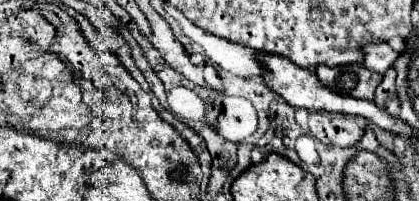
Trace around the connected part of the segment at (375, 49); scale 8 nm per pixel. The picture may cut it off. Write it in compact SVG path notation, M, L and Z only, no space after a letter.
M370 43L362 47L364 53L364 65L372 71L378 71L384 75L384 71L398 59L398 53L388 43Z

